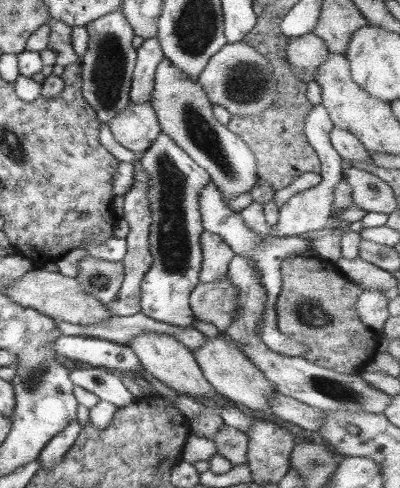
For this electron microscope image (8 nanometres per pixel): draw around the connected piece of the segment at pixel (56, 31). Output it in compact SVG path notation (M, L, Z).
M50 16L45 25L50 26L48 49L56 54L55 64L69 66L80 63L81 58L76 55L72 47L72 27Z

